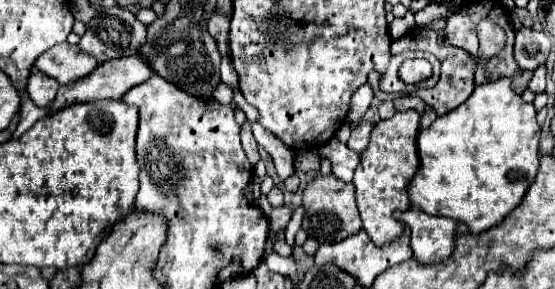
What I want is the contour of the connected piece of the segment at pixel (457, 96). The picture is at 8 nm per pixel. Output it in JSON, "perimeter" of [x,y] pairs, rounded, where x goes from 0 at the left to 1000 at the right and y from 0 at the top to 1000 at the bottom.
{"perimeter":[[[748,93],[726,135],[733,142],[733,170],[777,176],[795,211],[795,273],[791,273],[791,287],[784,301],[777,301],[777,308],[762,308],[766,315],[762,349],[769,363],[777,363],[787,398],[802,398],[802,391],[816,384],[820,370],[827,370],[834,349],[845,343],[845,329],[856,308],[856,280],[852,273],[856,273],[856,239],[859,239],[859,211],[856,211],[852,190],[841,190],[841,176],[802,149],[798,142],[798,107],[773,107],[773,100]]]}

